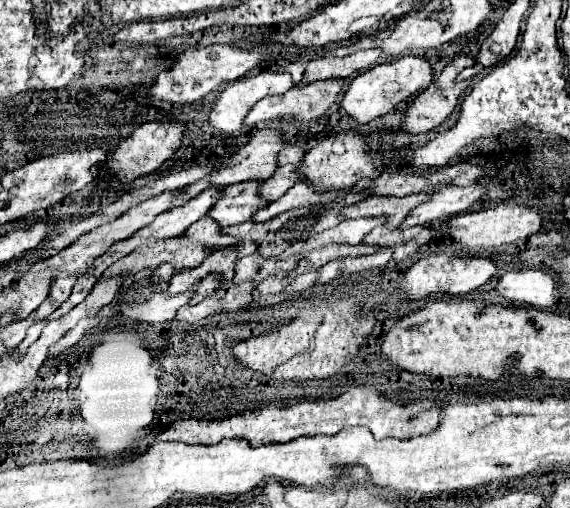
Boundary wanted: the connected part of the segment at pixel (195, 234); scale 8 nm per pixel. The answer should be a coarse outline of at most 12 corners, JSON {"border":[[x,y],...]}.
{"border":[[205,216],[185,232],[193,242],[213,250],[237,244],[223,234],[217,220]]}

